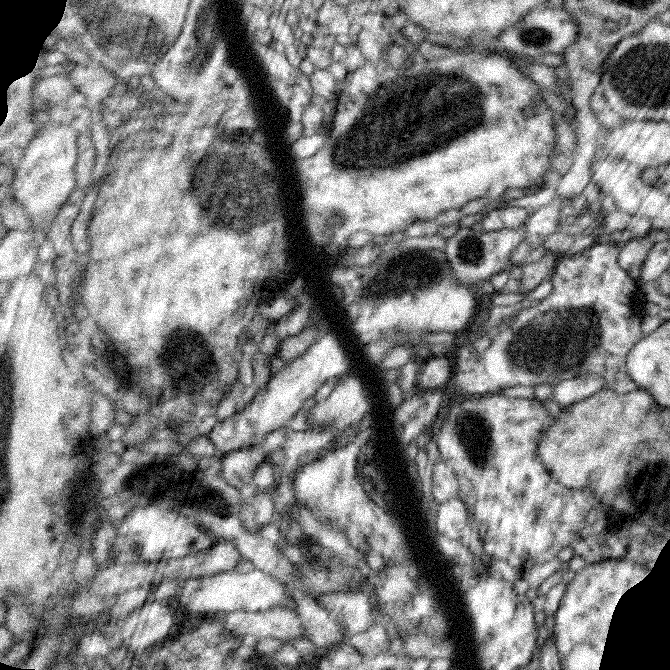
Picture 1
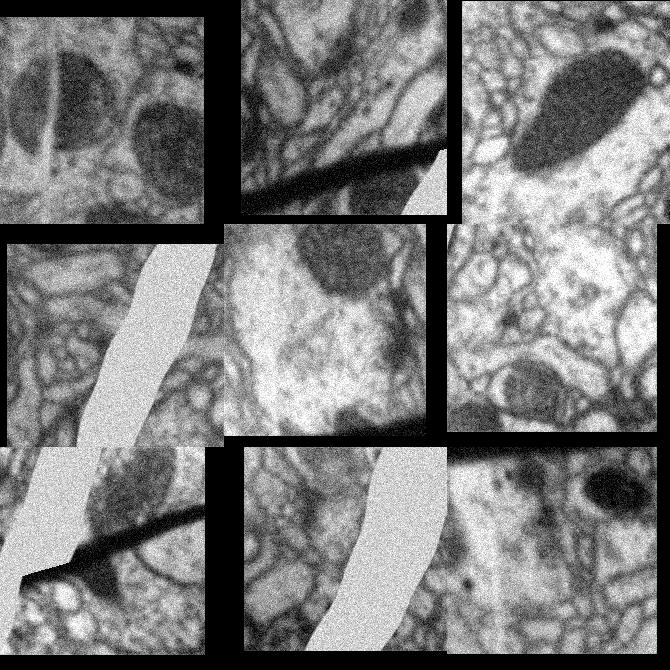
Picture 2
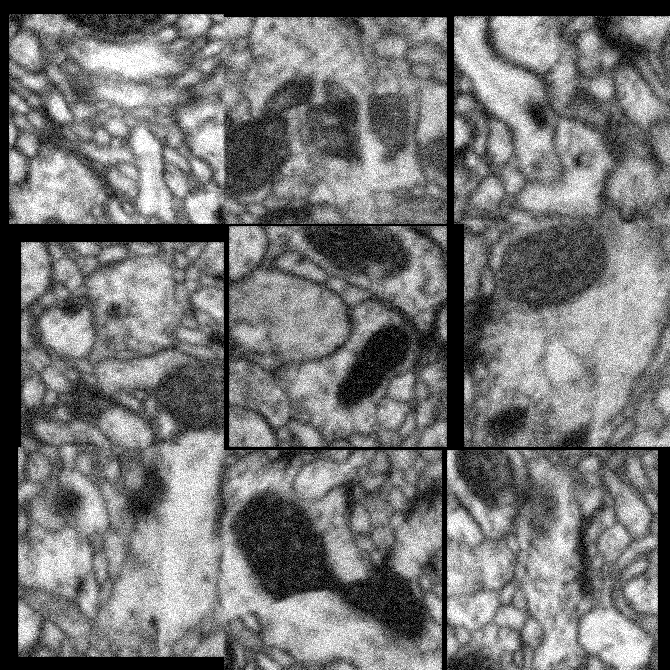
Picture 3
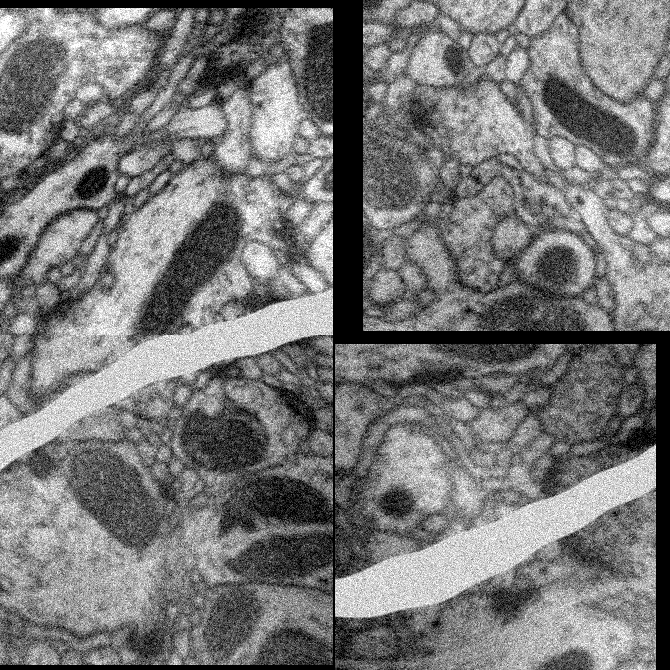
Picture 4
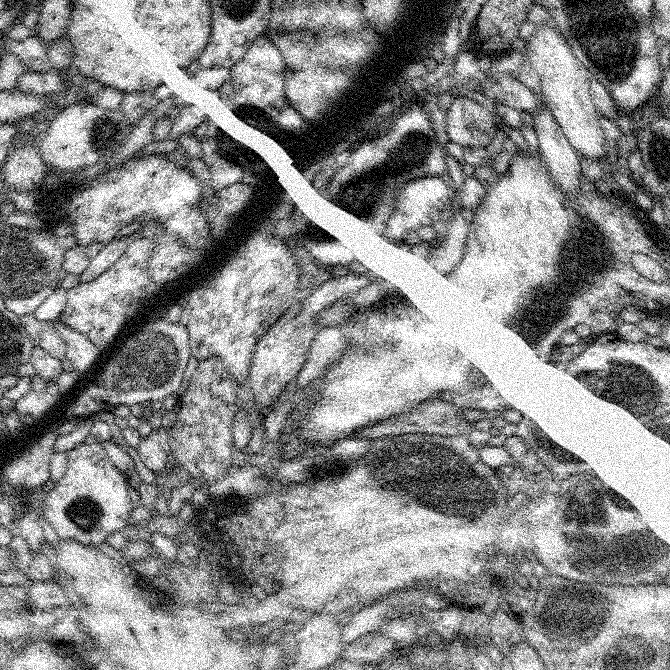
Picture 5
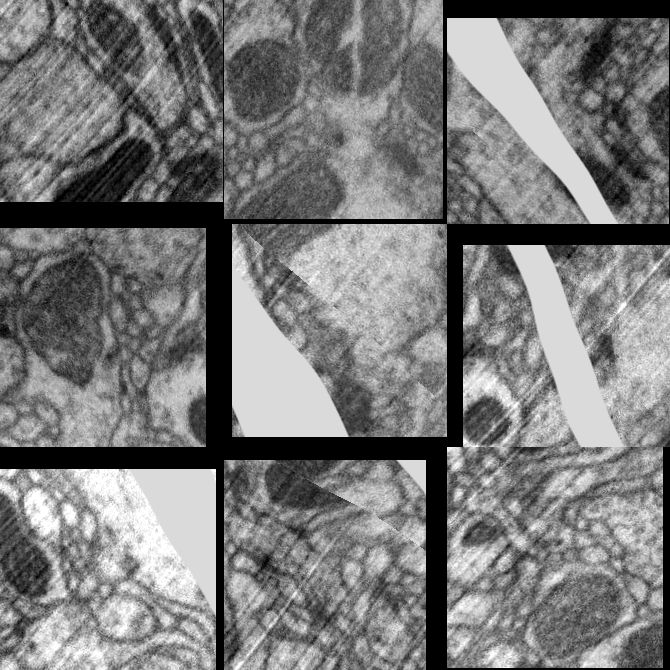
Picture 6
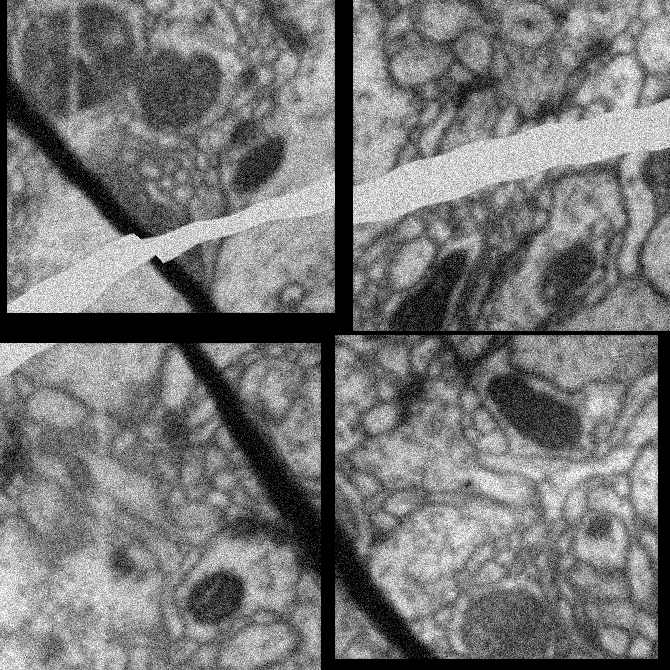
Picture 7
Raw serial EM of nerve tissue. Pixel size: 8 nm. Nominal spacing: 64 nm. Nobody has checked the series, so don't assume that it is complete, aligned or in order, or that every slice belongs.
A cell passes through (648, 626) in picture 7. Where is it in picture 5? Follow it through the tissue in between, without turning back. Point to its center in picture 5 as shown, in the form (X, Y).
(23, 171)

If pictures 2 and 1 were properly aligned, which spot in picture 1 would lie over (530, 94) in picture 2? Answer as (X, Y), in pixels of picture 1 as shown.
(351, 100)

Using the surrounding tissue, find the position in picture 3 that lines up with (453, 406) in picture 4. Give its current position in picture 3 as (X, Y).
(613, 540)

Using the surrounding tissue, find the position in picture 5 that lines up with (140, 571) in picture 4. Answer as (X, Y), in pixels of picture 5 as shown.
(456, 536)

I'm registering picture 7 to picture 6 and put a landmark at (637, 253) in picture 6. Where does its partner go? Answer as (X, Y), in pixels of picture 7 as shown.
(81, 459)

